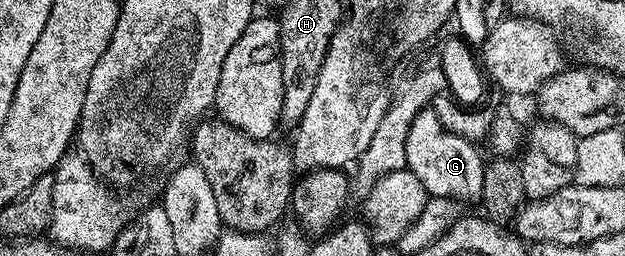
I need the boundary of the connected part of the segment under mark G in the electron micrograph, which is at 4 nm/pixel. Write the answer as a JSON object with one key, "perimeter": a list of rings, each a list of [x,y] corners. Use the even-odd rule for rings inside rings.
{"perimeter":[[[425,109],[414,117],[410,131],[406,136],[407,170],[412,171],[414,177],[418,177],[418,181],[422,181],[422,185],[428,190],[429,196],[437,195],[457,201],[465,201],[464,199],[476,201],[480,199],[482,193],[482,177],[484,176],[486,162],[485,156],[480,156],[480,151],[476,147],[479,146],[473,140],[465,139],[464,136],[446,129],[446,125],[442,125],[442,121],[438,121],[436,111]]]}

